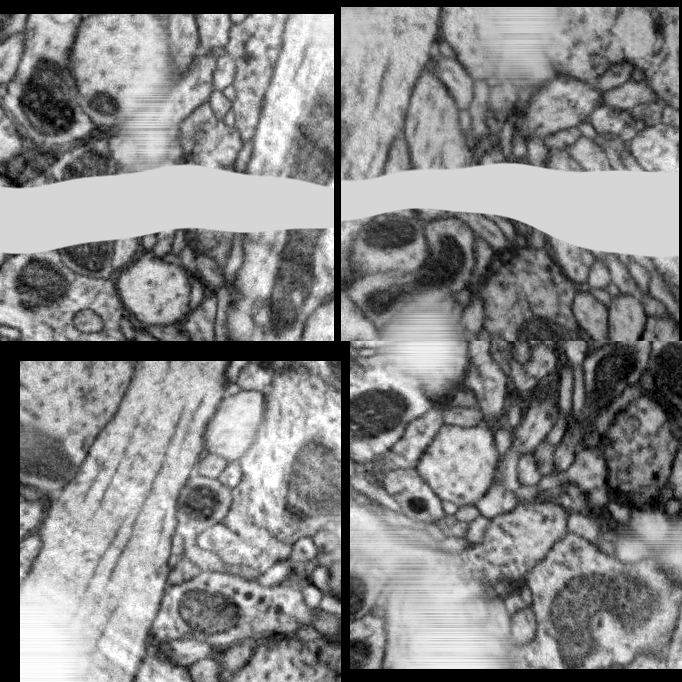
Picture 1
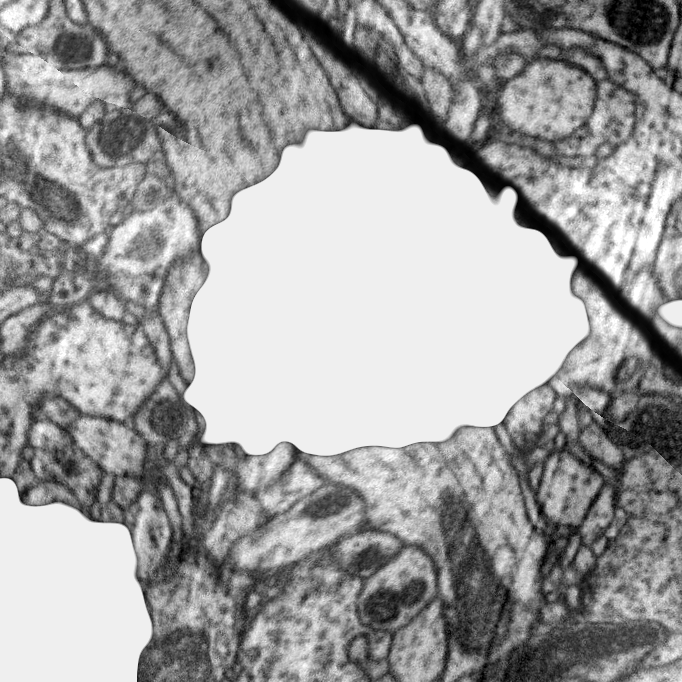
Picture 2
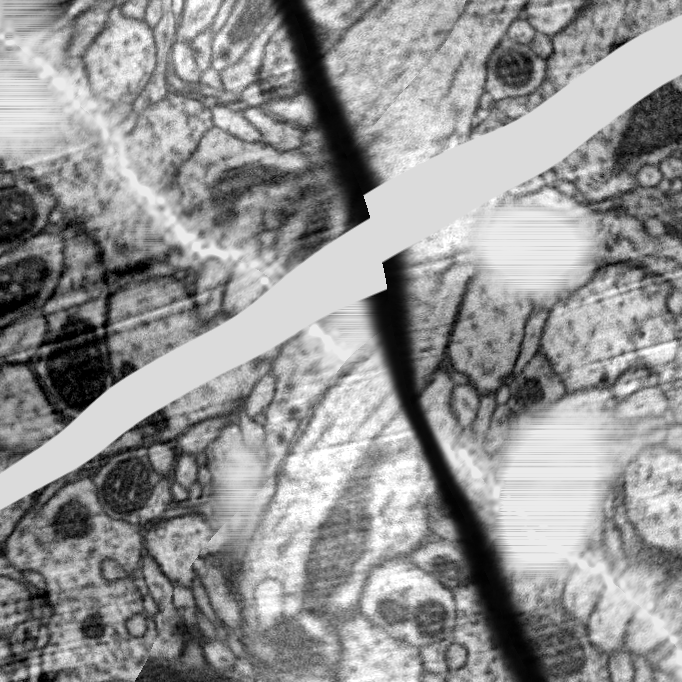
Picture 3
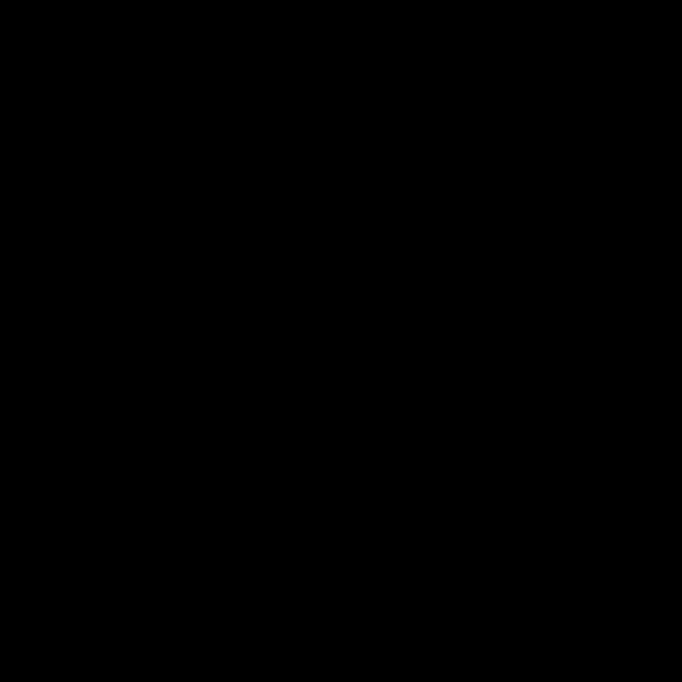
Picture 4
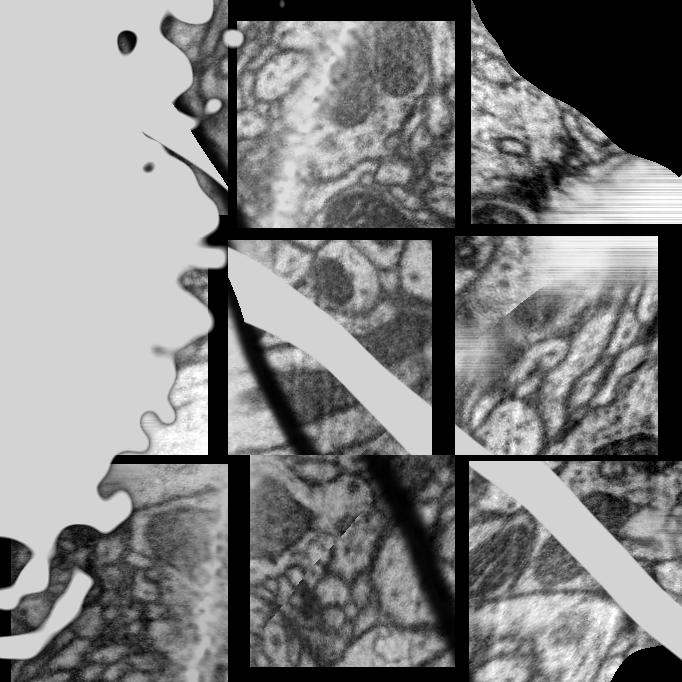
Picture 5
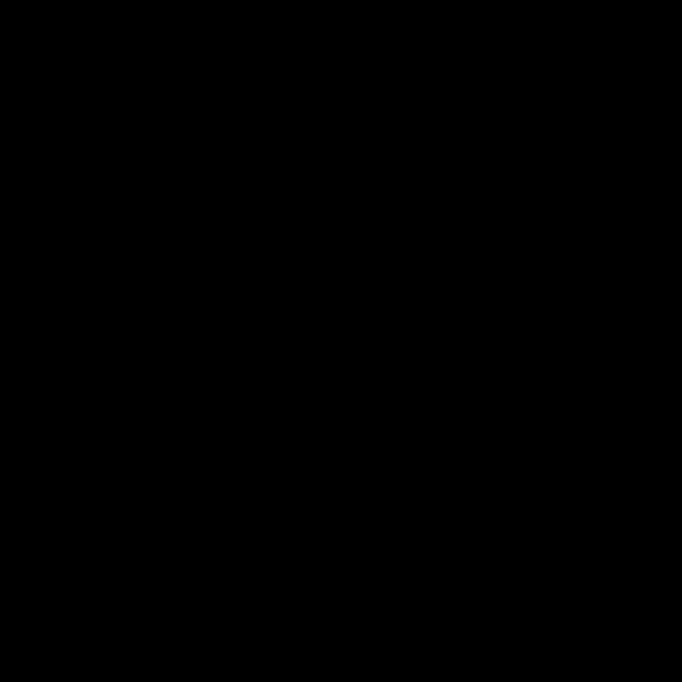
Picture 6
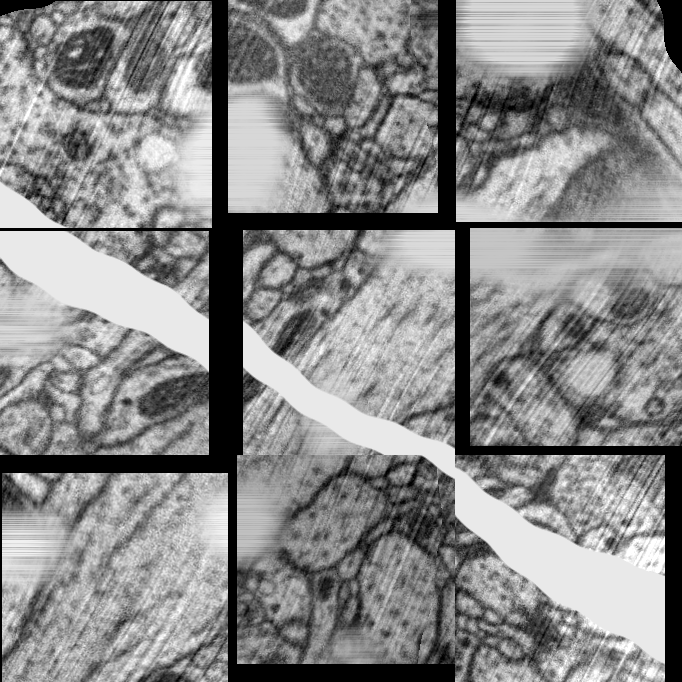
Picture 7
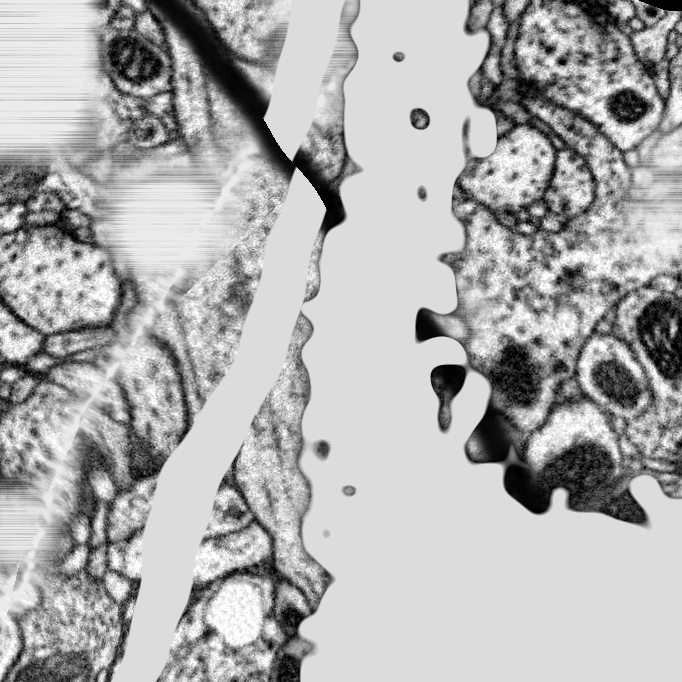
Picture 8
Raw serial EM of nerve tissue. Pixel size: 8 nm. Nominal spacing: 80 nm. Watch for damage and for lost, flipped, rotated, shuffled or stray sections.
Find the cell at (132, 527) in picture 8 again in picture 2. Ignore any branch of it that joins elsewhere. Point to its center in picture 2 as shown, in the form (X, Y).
(298, 484)

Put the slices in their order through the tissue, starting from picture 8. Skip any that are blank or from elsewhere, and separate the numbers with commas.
8, 7, 2, 3, 1, 5

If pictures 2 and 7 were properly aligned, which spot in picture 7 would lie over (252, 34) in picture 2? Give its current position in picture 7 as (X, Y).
(66, 630)

